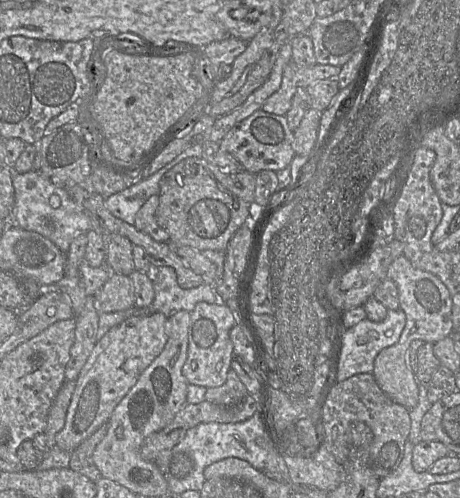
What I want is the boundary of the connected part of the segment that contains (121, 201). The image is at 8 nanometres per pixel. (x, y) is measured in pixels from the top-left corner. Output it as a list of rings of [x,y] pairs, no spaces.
[[[196,144],[181,154],[174,160],[166,164],[163,168],[145,179],[137,179],[121,192],[112,194],[104,198],[104,206],[116,218],[134,225],[136,213],[145,201],[152,195],[158,195],[160,181],[164,174],[181,161],[202,155],[202,144]]]

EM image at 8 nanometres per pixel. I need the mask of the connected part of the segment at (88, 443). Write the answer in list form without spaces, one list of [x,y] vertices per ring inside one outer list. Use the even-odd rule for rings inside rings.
[[[108,424],[102,425],[93,435],[83,441],[72,453],[69,468],[96,482],[102,476],[93,461],[96,446],[104,439],[108,431]]]

